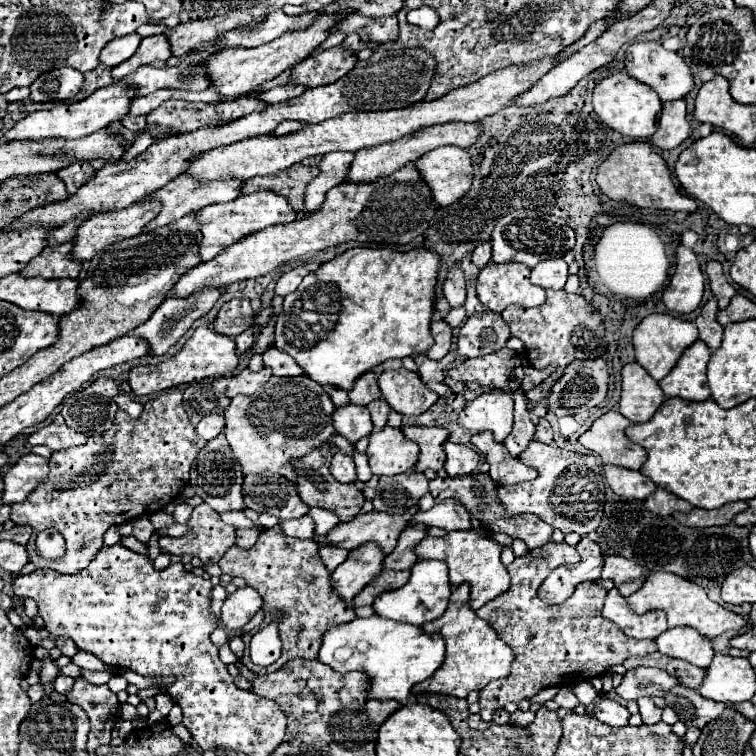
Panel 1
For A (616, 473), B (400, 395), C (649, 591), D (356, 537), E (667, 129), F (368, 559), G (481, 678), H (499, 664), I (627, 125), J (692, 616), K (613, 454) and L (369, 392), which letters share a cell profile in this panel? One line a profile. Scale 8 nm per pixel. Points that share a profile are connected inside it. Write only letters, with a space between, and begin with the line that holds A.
A
B
C J
D
E
F
G H
I
K
L

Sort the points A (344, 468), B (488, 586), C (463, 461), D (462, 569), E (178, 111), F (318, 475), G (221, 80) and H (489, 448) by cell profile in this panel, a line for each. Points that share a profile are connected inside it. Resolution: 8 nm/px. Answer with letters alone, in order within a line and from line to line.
A
B D
C
E
F
G
H

